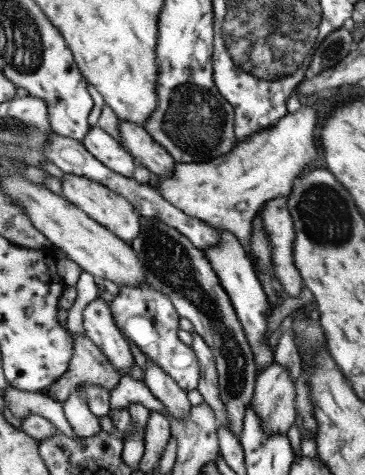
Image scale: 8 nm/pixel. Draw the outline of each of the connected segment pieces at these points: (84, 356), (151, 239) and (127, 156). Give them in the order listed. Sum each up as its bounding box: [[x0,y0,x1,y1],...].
[[43,333,122,401],[133,218,257,439],[84,126,135,178]]

